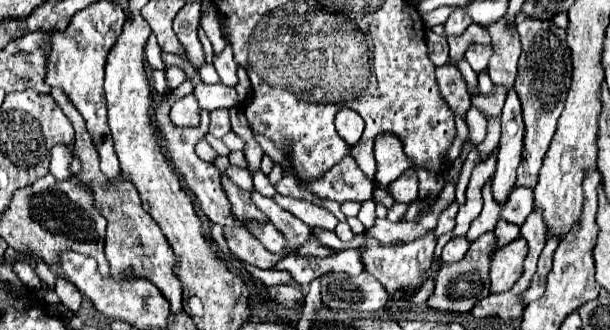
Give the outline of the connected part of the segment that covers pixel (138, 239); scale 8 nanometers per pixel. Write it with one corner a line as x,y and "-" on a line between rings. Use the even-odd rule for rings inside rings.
54,88
50,92
50,96
66,112
68,120
74,124
74,130
76,130
74,148
76,148
78,158
82,160
82,172
78,174
78,178
86,180
86,184
90,184
94,188
94,202
98,204
98,208
102,210
102,214
108,220
108,228
106,228
106,258
110,262
112,276
120,276
128,268
132,268
134,274
146,276
152,284
156,284
160,288
160,292
170,302
172,312
182,312
182,284
180,284
180,280
172,272
174,262
176,262
174,254
172,254
172,248
170,248
166,236
160,232
158,224
144,212
144,208
140,204
138,190
122,174
114,182
110,182
102,174
100,160
98,160
98,150
94,148
92,136
86,130
86,124
84,124
82,116
78,116
78,110
74,110
74,104
70,104
68,96
60,88

